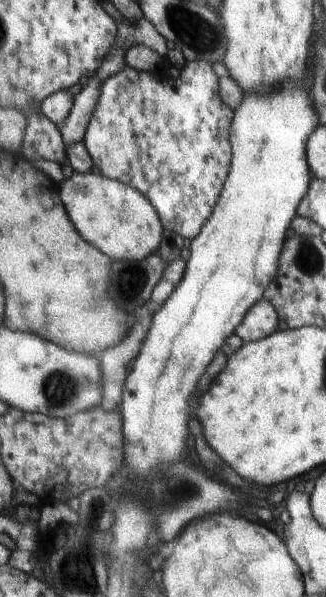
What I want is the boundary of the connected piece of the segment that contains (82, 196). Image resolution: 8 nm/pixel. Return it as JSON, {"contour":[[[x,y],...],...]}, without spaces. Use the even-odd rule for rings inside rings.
{"contour":[[[92,171],[75,172],[61,184],[62,199],[65,200],[71,220],[77,225],[79,232],[84,235],[85,240],[112,260],[141,260],[159,251],[163,242],[163,228],[156,207],[144,193],[134,189],[132,185]]]}

